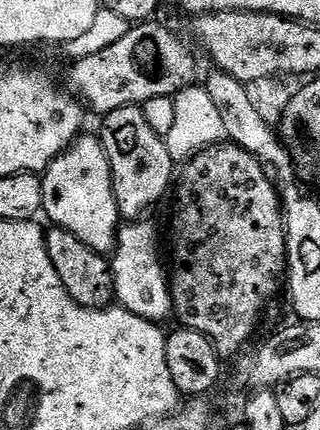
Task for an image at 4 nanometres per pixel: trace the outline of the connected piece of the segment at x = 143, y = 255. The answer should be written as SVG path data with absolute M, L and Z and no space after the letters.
M139 219L123 224L118 231L118 244L112 254L112 272L114 274L114 292L116 301L121 308L132 311L144 319L155 323L165 322L165 317L171 316L174 304L170 298L170 283L168 269L164 264L164 257L158 254L158 233L146 222Z

